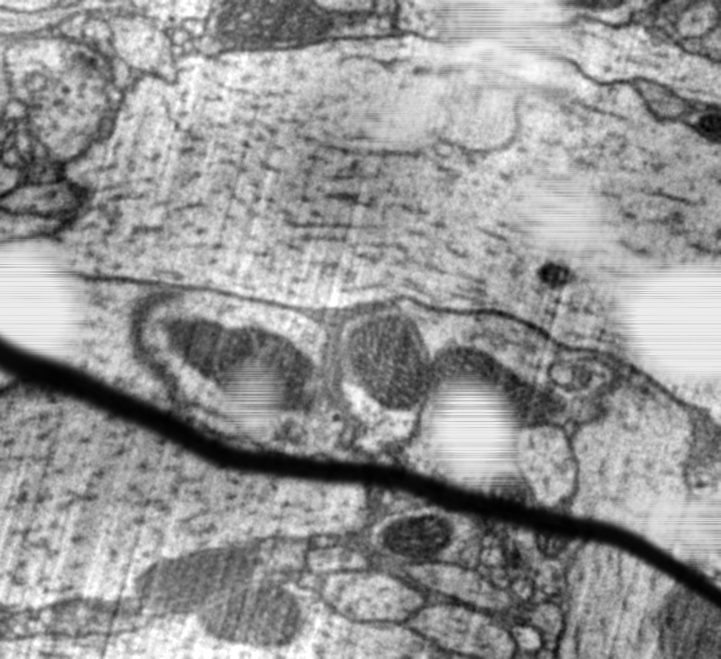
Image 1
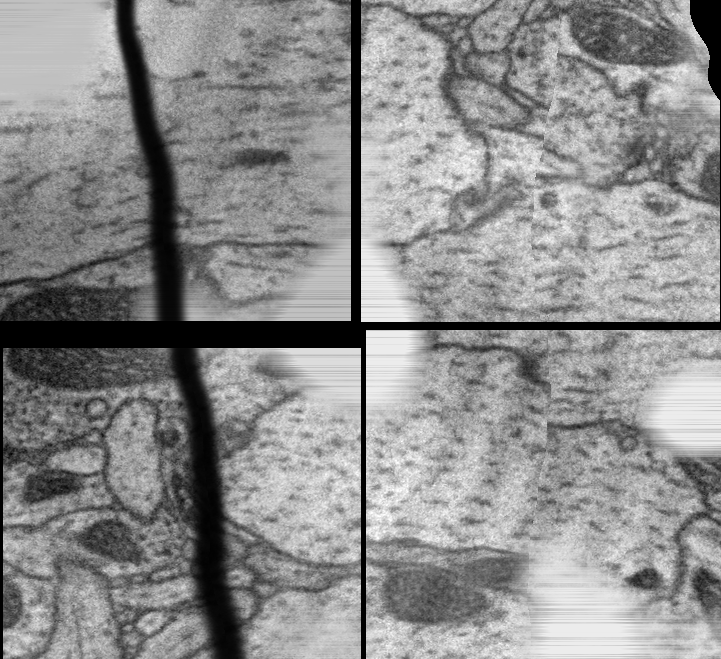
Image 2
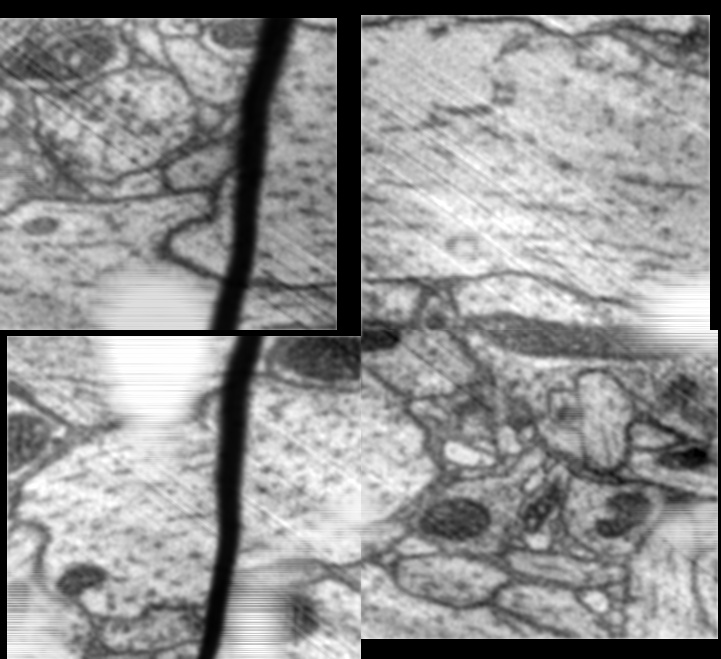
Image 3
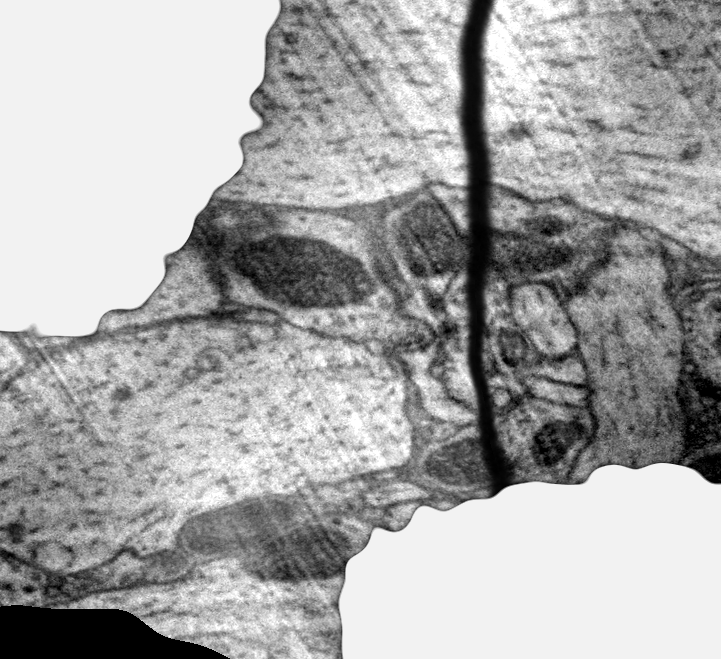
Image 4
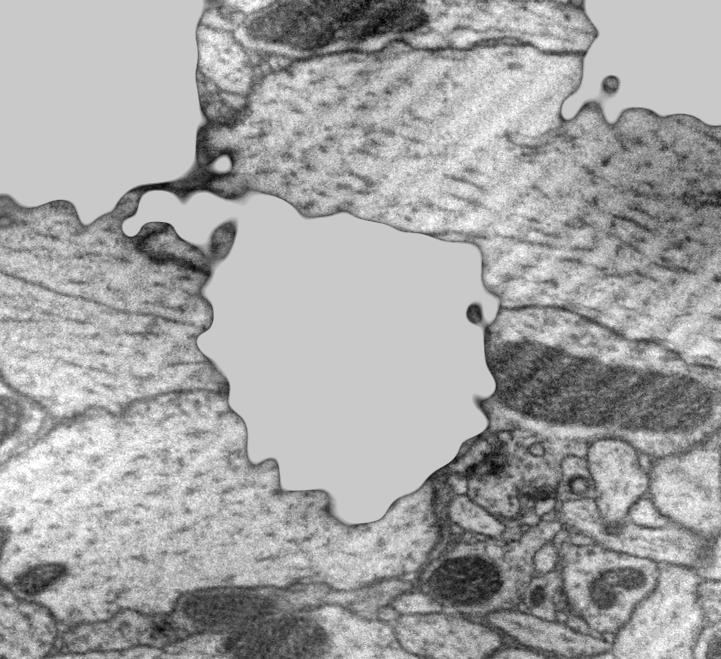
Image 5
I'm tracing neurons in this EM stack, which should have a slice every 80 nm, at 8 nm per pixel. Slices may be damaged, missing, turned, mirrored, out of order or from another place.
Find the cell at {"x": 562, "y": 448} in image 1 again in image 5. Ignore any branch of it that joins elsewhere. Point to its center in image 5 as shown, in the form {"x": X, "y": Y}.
{"x": 620, "y": 481}

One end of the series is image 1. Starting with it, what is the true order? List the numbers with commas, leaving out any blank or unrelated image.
1, 4, 5, 3, 2

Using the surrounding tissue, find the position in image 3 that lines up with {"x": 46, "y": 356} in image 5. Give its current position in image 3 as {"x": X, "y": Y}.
{"x": 73, "y": 364}

